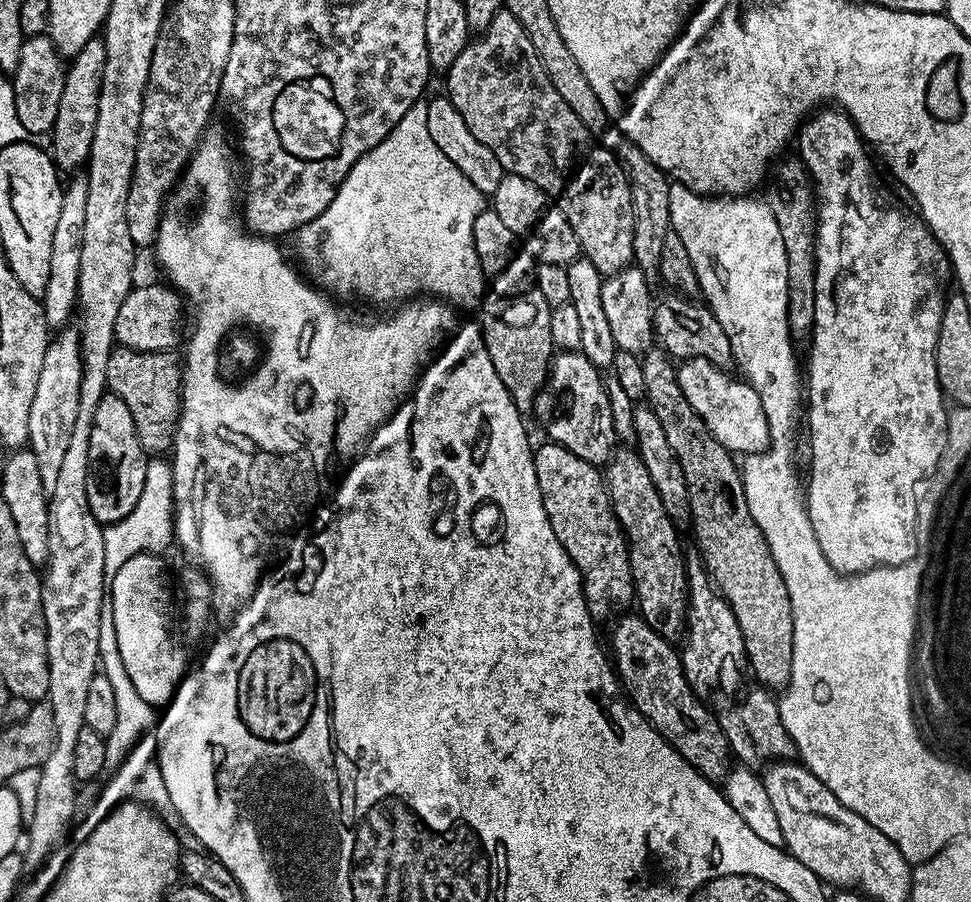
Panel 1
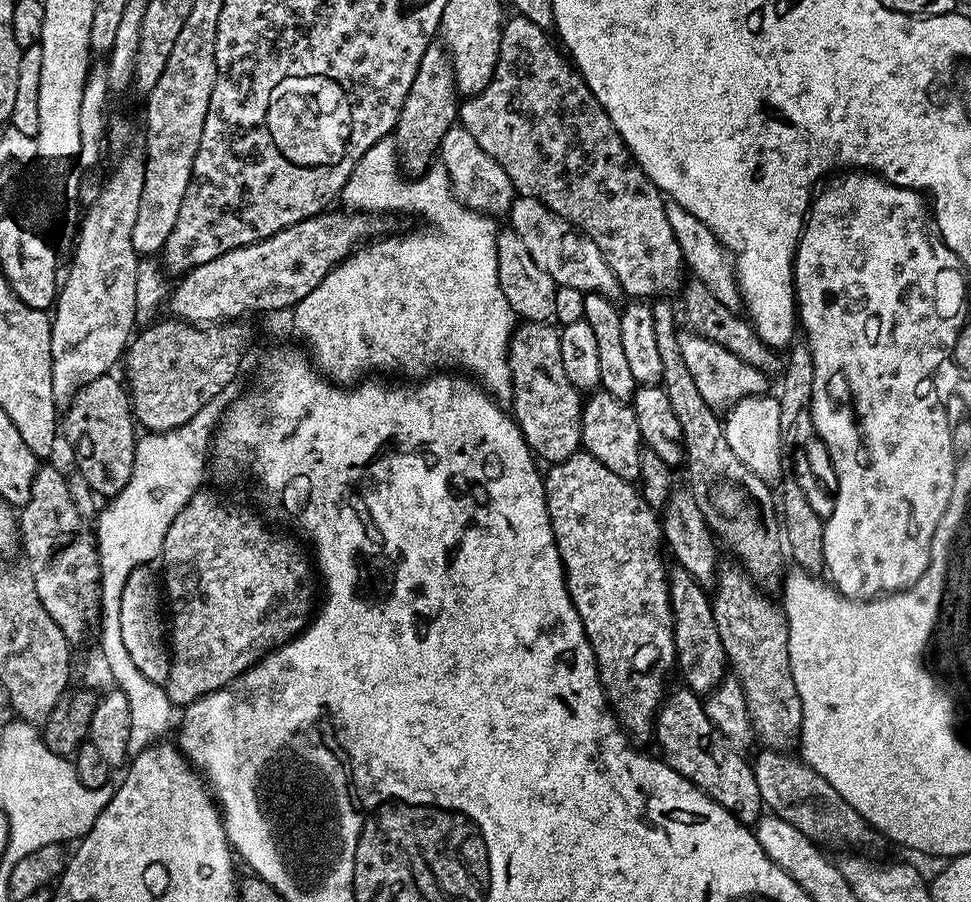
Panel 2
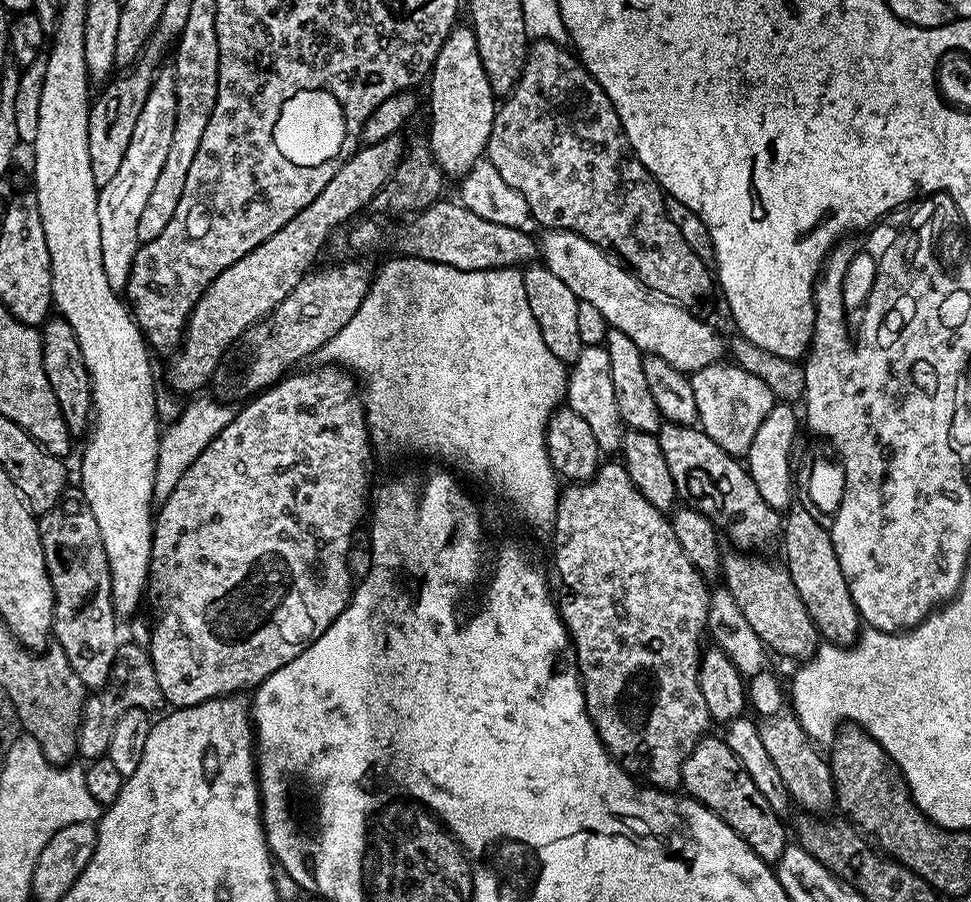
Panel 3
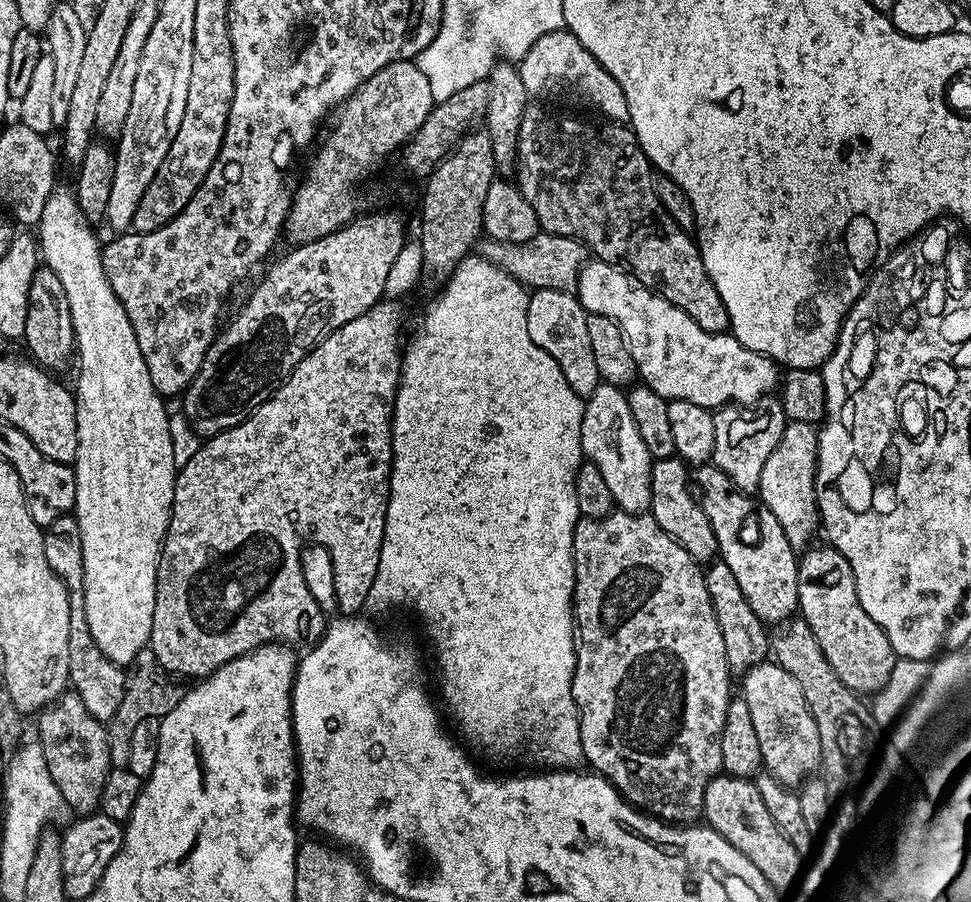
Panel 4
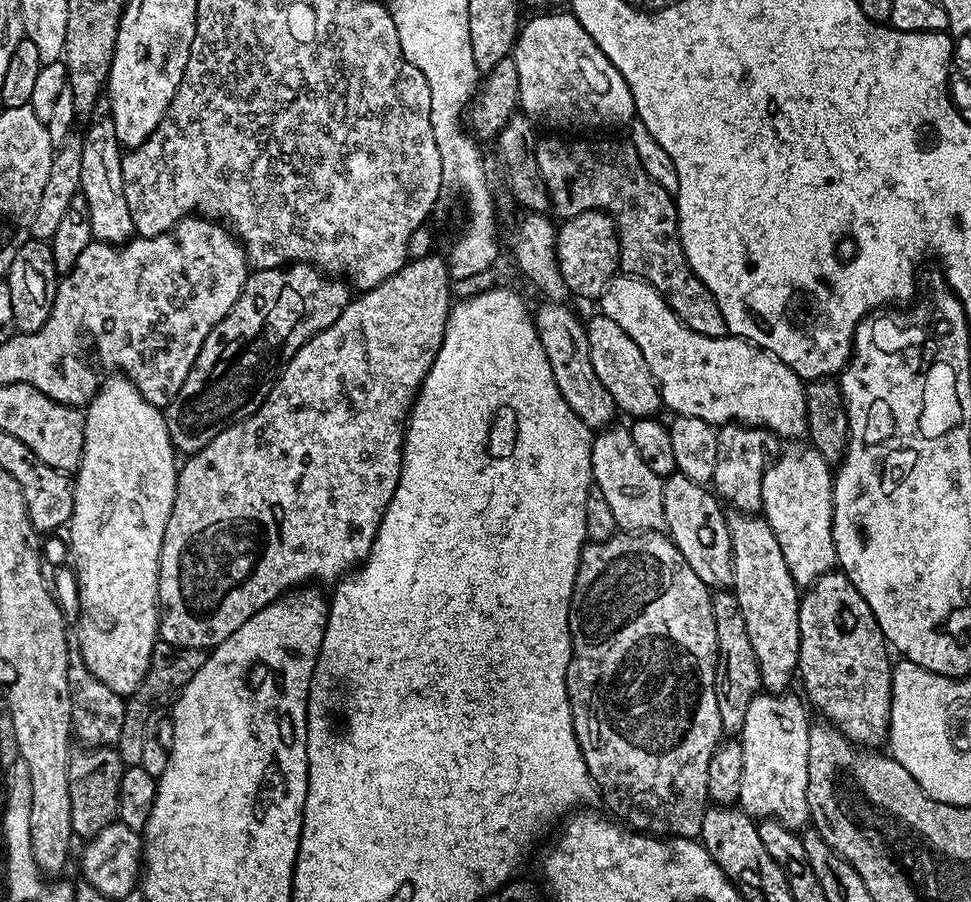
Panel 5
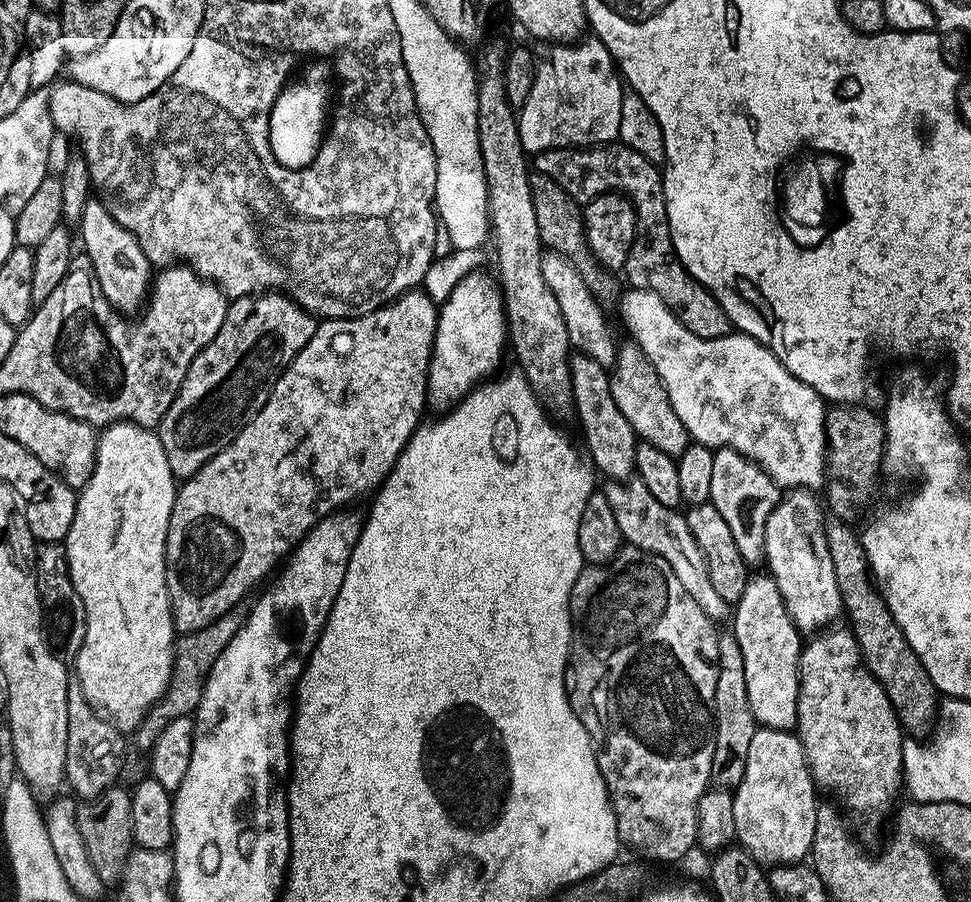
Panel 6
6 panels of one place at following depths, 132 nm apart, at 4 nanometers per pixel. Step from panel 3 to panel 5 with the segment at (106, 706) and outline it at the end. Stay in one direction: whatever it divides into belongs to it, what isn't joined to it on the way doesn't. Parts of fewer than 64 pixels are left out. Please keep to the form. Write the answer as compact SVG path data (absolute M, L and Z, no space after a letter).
M157 642L152 651L152 661L148 667L146 678L138 686L138 690L127 697L122 718L122 734L114 745L126 766L139 766L142 762L142 750L146 748L148 737L148 719L156 712L159 704L171 705L176 697L184 691L184 687L202 670L208 660L209 653L203 648L175 648L163 642Z

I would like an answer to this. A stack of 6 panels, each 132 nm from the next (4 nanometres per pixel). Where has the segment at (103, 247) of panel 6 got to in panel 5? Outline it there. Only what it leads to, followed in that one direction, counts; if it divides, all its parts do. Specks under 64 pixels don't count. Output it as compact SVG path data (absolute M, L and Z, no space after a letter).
M98 103L83 130L80 192L90 206L92 235L104 244L123 246L133 239L136 227L134 218L130 218L130 206L126 202L126 186L122 178L125 153L118 138L118 130L114 130L114 118L107 103Z

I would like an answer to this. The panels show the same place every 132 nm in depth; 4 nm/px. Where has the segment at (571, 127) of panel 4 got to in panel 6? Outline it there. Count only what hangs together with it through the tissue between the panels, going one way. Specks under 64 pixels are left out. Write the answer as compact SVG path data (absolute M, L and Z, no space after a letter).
M619 142L599 146L575 148L551 148L535 153L535 171L558 182L566 194L577 202L593 200L606 192L618 192L632 201L636 210L636 237L630 246L630 254L622 269L628 275L628 284L634 288L647 288L658 294L662 302L676 315L678 322L698 338L713 340L733 335L732 320L707 288L684 269L684 263L674 250L670 238L670 222L666 218L666 194L661 169L642 154L630 150Z

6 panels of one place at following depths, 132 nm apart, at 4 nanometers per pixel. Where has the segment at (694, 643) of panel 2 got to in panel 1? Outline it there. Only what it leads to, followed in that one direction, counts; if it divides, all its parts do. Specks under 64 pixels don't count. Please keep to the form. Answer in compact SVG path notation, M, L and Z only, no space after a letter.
M624 446L613 455L606 465L606 483L608 497L612 499L612 509L624 530L624 541L628 543L628 561L632 571L634 604L638 615L650 625L659 636L676 642L685 635L686 617L688 614L688 569L686 552L680 549L678 525L666 514L666 506L662 506L662 498L658 498L658 490L654 490L654 482L646 466L642 466L640 455L631 447Z

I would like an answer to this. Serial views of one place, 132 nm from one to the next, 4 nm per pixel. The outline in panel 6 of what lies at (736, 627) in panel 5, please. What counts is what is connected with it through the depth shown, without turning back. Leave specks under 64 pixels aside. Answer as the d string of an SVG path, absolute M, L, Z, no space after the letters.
M724 630L716 637L718 642L718 682L714 686L714 715L716 717L716 737L714 738L714 758L712 771L719 787L735 789L746 770L746 754L750 754L750 738L754 738L758 727L750 710L750 700L746 698L746 666L742 663L742 650L738 647L736 635Z

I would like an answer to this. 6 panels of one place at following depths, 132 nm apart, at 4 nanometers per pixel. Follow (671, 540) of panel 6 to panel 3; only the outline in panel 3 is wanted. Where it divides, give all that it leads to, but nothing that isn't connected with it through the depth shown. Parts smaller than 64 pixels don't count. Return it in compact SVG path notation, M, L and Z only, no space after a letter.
M589 344L580 351L568 374L566 404L574 410L574 414L578 414L578 418L583 418L590 425L601 453L621 451L626 429L618 414L618 402L614 400L614 382L610 379L610 354L607 348Z

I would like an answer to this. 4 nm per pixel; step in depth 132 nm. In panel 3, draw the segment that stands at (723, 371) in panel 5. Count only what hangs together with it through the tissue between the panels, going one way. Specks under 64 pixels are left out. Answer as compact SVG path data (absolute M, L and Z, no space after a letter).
M553 228L543 235L538 240L543 267L558 274L558 278L570 286L577 300L585 300L590 302L590 306L595 306L609 326L622 330L622 334L631 338L641 352L662 358L662 362L670 362L670 366L685 374L715 364L723 357L720 356L723 352L725 355L725 341L723 344L719 334L696 317L699 315L658 292L650 291L627 268L621 268L601 248L594 246L594 242L564 228Z

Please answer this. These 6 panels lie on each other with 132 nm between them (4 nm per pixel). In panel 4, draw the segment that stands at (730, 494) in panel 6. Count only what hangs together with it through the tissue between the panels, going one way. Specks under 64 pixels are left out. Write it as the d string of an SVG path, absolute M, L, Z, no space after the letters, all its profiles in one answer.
M775 395L761 396L752 404L725 404L714 412L714 450L711 463L715 464L738 490L749 494L760 491L762 482L762 466L766 466L766 458L774 454L774 446L784 433L786 417L784 407Z

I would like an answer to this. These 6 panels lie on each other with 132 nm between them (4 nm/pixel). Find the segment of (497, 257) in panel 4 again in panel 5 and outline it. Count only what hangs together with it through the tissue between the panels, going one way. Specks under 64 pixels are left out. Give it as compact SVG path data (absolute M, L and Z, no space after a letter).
M583 212L563 221L556 230L556 262L573 297L599 301L620 267L620 236L607 212Z

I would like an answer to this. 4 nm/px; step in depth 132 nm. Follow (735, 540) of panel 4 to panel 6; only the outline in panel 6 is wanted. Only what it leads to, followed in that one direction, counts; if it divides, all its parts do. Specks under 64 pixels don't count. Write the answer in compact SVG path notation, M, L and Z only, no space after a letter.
M767 574L753 575L749 579L746 590L742 590L742 598L734 605L734 615L731 620L730 631L736 635L738 647L742 650L742 663L746 666L746 698L750 700L750 710L754 714L757 725L774 730L795 729L800 689L802 633L794 626L782 602L782 594L778 594L775 578Z

